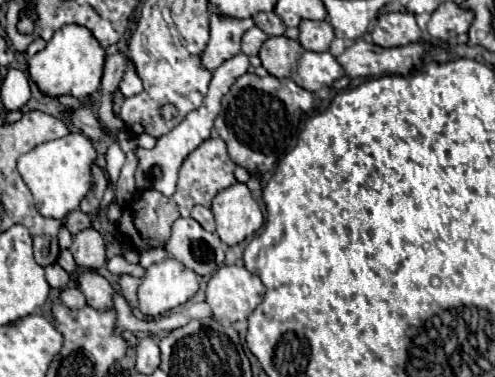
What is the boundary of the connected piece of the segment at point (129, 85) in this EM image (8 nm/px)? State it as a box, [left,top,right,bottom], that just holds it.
[119,60,143,96]

